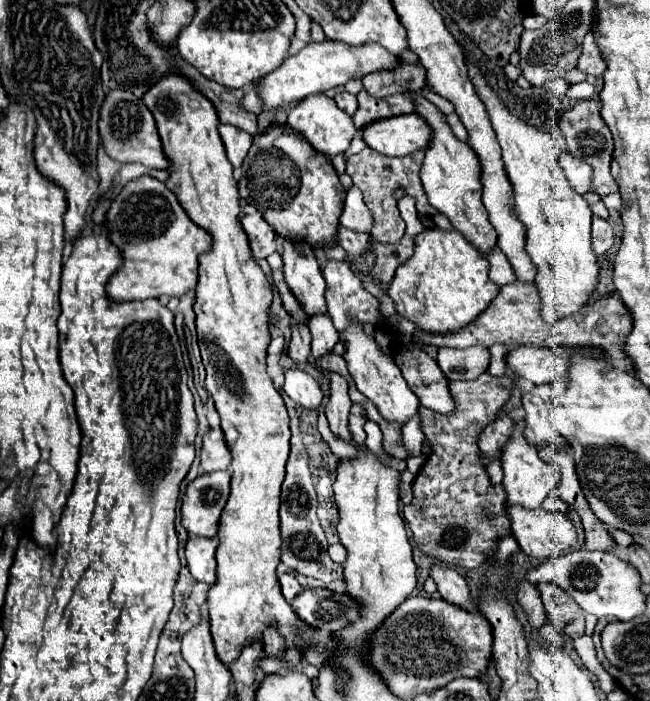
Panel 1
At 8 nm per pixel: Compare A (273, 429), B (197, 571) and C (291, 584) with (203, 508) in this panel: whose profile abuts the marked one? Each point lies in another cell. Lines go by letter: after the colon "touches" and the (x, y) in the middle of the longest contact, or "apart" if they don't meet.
A: touches (225, 503)
B: touches (203, 536)
C: apart

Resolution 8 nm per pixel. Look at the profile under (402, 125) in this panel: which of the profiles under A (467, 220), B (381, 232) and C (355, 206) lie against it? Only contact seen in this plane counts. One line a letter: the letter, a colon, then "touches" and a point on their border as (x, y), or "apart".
A: touches (429, 126)
B: touches (393, 156)
C: apart

